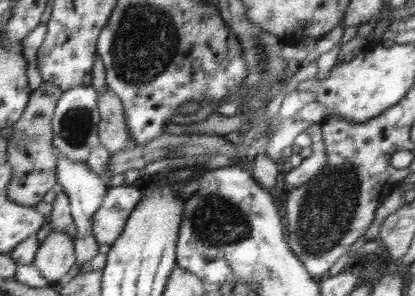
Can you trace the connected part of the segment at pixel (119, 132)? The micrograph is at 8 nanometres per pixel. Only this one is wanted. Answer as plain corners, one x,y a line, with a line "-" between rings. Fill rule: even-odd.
111,89
103,93
97,93
98,112
98,138
110,153
115,153
124,147
132,145
126,115
122,101
117,98

